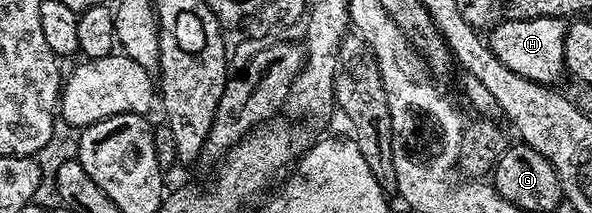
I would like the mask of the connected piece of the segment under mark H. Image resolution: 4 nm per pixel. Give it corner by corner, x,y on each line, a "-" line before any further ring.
539,16
536,19
511,18
499,21
487,35
488,46
504,68
517,76
552,86
565,71
565,38
569,21
560,16

